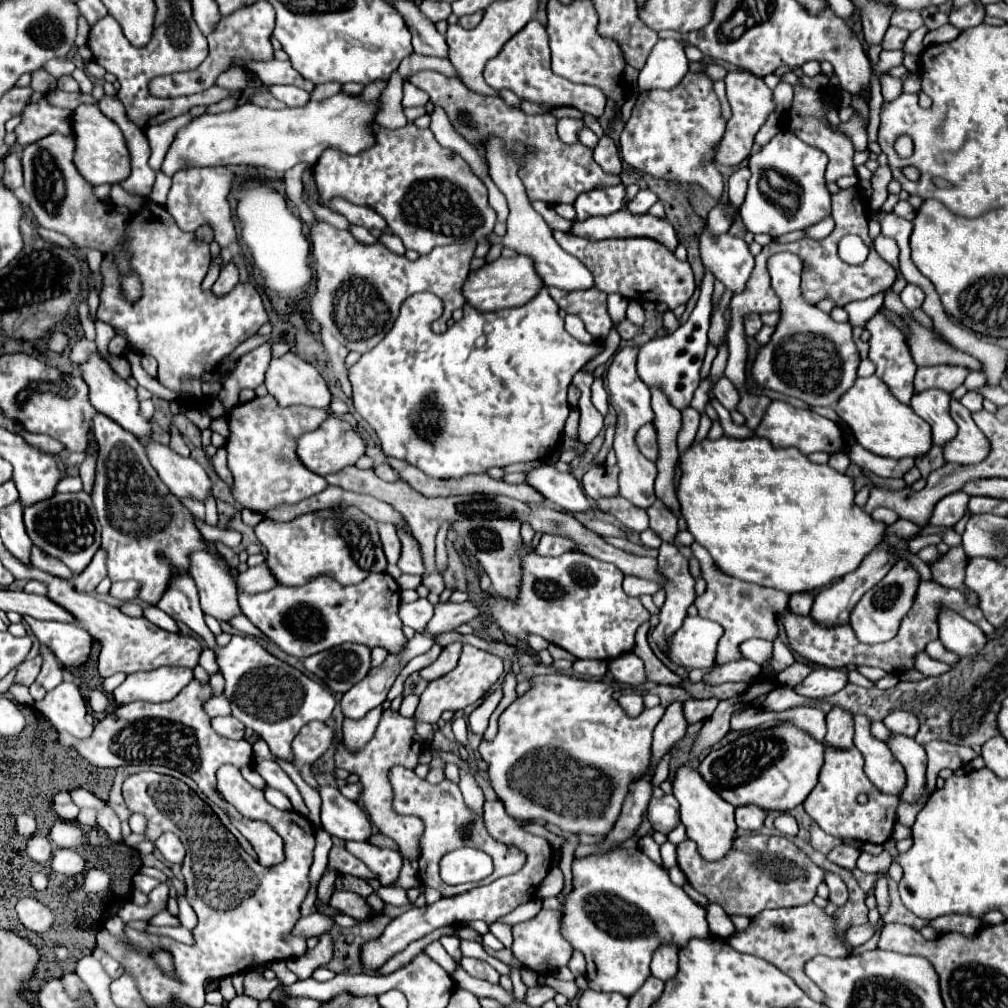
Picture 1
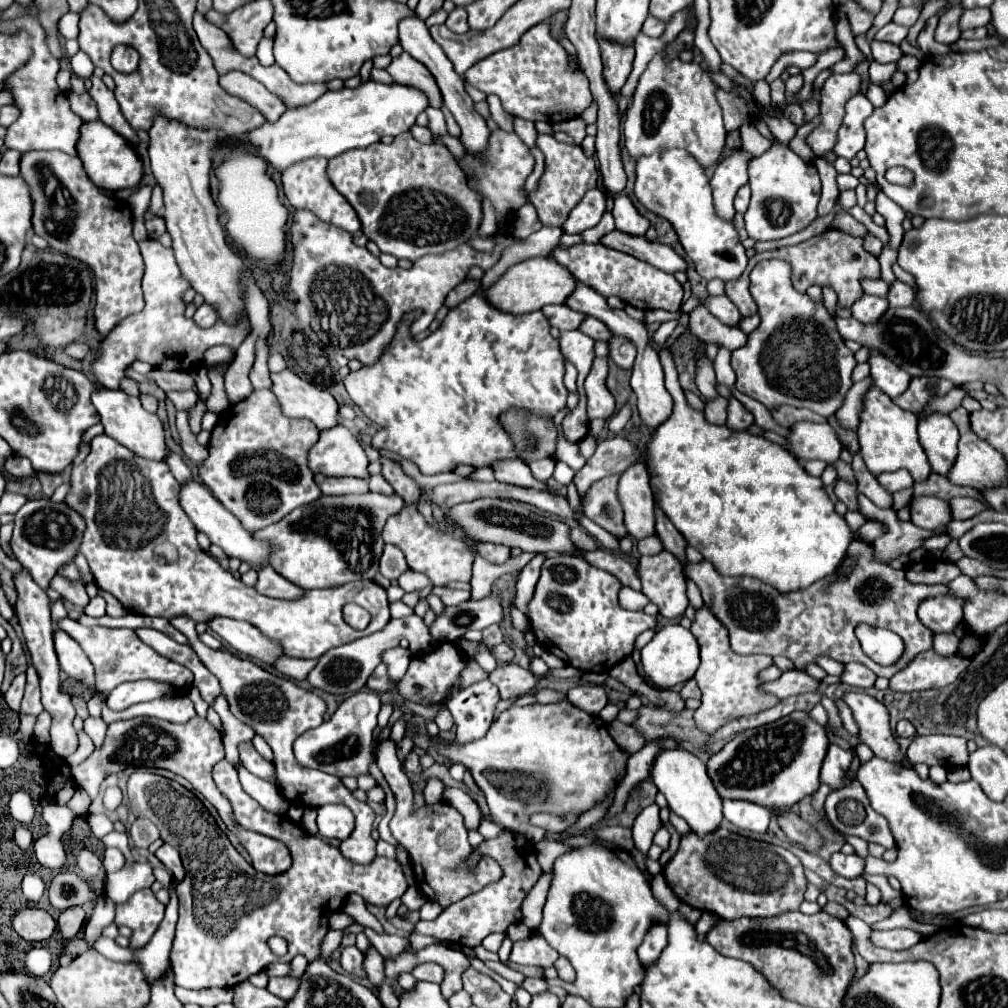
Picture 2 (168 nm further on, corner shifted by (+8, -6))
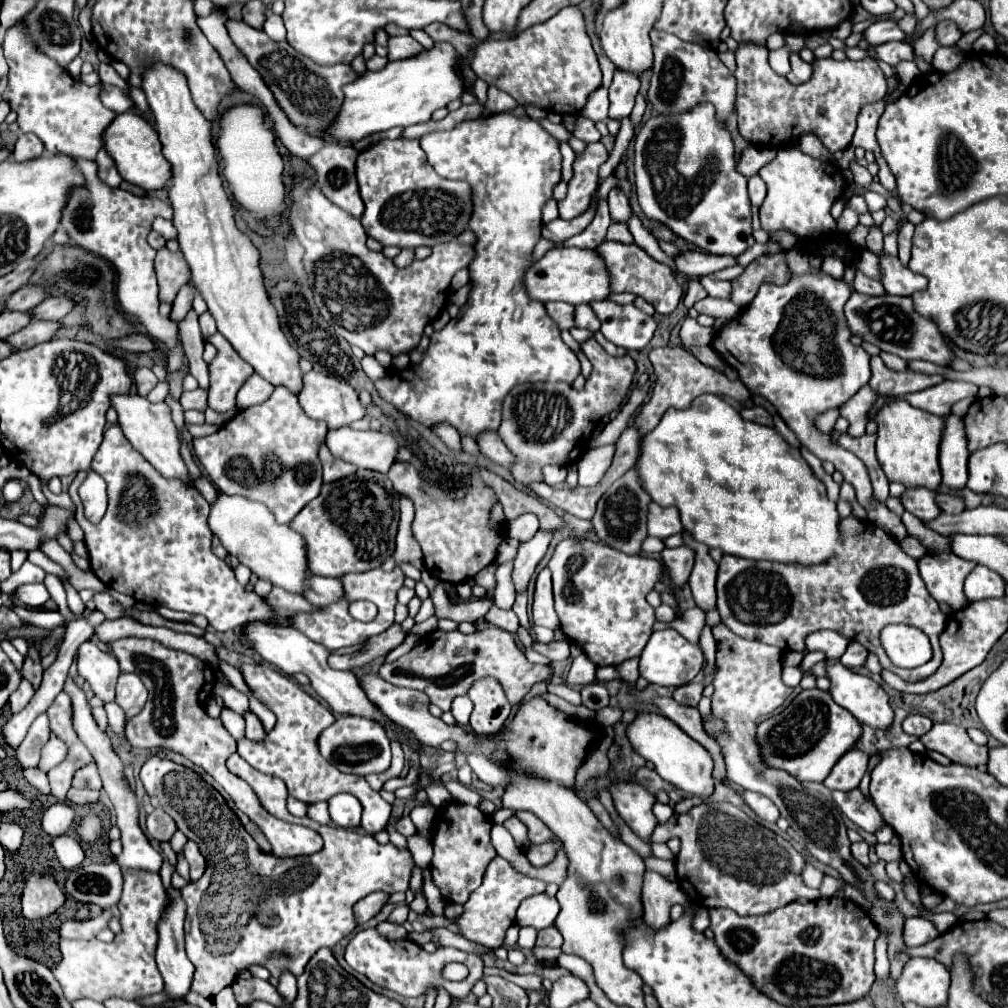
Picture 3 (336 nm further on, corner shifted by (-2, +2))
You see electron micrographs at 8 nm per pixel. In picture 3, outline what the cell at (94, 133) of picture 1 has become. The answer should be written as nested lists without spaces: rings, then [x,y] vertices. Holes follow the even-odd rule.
[[[135,112],[119,114],[113,120],[111,128],[107,128],[105,140],[107,140],[105,150],[115,160],[117,170],[119,170],[123,180],[127,180],[127,182],[131,182],[131,184],[135,184],[147,192],[161,190],[171,180],[171,176],[173,176],[171,164],[167,162],[167,158],[161,152],[159,136],[157,136],[155,128],[141,114],[135,114]]]

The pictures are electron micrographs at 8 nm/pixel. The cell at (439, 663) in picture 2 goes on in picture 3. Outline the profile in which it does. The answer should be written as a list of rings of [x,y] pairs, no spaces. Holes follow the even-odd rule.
[[[491,626],[477,630],[475,634],[463,634],[459,630],[455,632],[435,630],[399,660],[383,664],[379,668],[379,674],[383,680],[395,686],[417,688],[427,692],[431,702],[447,712],[451,710],[451,702],[455,696],[467,694],[473,682],[485,676],[493,676],[503,686],[511,706],[519,706],[535,682],[549,680],[553,676],[553,668],[545,664],[531,664],[525,658],[525,654],[517,648],[509,632]]]

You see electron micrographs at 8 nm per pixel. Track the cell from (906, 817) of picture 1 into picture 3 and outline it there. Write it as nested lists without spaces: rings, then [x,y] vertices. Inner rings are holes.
[[[933,724],[933,728],[921,738],[927,750],[935,750],[945,754],[953,764],[963,764],[963,766],[981,766],[987,764],[989,758],[989,748],[975,744],[969,736],[967,730],[955,724]]]

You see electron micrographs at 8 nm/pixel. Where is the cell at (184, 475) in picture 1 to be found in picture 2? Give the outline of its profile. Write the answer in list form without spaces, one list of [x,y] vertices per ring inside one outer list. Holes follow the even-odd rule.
[[[189,480],[189,482],[181,484],[179,504],[185,510],[185,514],[191,518],[191,522],[195,524],[195,528],[201,530],[201,532],[205,532],[209,536],[209,540],[213,544],[221,546],[227,556],[233,556],[233,558],[239,558],[239,560],[245,560],[245,562],[263,562],[263,560],[267,560],[267,556],[269,556],[269,544],[263,542],[263,540],[255,540],[251,536],[251,532],[245,530],[241,526],[241,522],[231,512],[227,512],[223,508],[223,504],[217,502],[213,498],[213,494],[209,492],[209,488],[205,488],[201,482]]]

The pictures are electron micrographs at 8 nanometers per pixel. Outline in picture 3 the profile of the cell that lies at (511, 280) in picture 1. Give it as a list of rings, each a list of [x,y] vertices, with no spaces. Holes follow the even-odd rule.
[[[553,248],[525,276],[527,292],[533,300],[551,302],[561,300],[569,304],[587,304],[591,300],[605,300],[611,294],[611,278],[603,258],[597,250],[579,250],[579,248]]]

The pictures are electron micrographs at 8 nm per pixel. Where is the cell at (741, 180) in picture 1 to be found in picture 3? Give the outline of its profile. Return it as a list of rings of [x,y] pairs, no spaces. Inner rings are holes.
[[[757,174],[749,178],[749,198],[753,206],[761,206],[761,202],[765,200],[765,182]]]

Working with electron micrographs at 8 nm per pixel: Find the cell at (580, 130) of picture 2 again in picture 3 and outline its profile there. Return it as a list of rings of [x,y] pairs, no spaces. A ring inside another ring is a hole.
[[[599,86],[589,98],[587,104],[581,108],[579,116],[585,116],[593,122],[601,122],[607,118],[607,108],[609,108],[609,98],[607,98],[607,88]]]

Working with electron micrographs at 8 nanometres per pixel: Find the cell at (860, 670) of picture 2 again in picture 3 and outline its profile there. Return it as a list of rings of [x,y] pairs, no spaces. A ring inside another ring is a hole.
[[[851,642],[845,650],[845,654],[841,656],[841,662],[847,666],[847,668],[855,668],[855,666],[861,666],[867,658],[867,650],[859,644],[859,642]]]

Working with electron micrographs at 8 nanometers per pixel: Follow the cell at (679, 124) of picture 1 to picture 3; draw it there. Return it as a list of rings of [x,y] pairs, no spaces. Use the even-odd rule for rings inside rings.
[[[651,32],[655,66],[651,70],[649,102],[653,104],[655,114],[671,114],[693,108],[699,102],[711,102],[717,110],[719,120],[727,122],[729,114],[735,110],[735,76],[719,60],[717,50],[679,40],[669,32]]]

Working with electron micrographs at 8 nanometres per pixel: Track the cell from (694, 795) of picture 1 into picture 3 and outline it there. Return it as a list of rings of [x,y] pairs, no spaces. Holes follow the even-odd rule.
[[[637,712],[637,716],[633,718],[633,722],[627,726],[625,730],[631,748],[643,756],[645,760],[651,760],[655,764],[655,772],[671,782],[675,788],[683,790],[689,796],[709,796],[713,792],[713,760],[707,754],[707,750],[691,740],[675,722],[671,722],[669,718],[661,716],[661,714],[643,714]]]

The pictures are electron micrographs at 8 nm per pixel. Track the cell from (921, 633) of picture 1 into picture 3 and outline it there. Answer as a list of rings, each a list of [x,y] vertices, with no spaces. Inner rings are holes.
[[[853,516],[839,522],[841,554],[833,554],[825,564],[781,564],[769,560],[743,560],[725,554],[717,580],[717,610],[721,622],[745,640],[757,640],[787,650],[805,650],[805,636],[823,628],[841,632],[849,642],[857,640],[869,652],[877,654],[883,668],[895,672],[905,682],[929,678],[939,668],[943,654],[939,636],[947,616],[927,592],[917,568],[917,560],[907,556],[883,528],[861,522]],[[851,566],[851,570],[843,570]],[[887,624],[907,624],[923,630],[933,646],[933,658],[921,668],[905,670],[895,666],[879,640]]]

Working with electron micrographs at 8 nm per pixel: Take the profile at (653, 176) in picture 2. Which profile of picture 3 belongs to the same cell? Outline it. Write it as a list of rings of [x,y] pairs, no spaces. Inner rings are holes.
[[[697,104],[681,114],[655,114],[635,138],[635,192],[641,212],[655,222],[665,224],[675,236],[709,252],[739,256],[755,244],[751,236],[751,200],[747,196],[747,178],[737,172],[735,148],[731,134],[717,120],[711,104]]]

